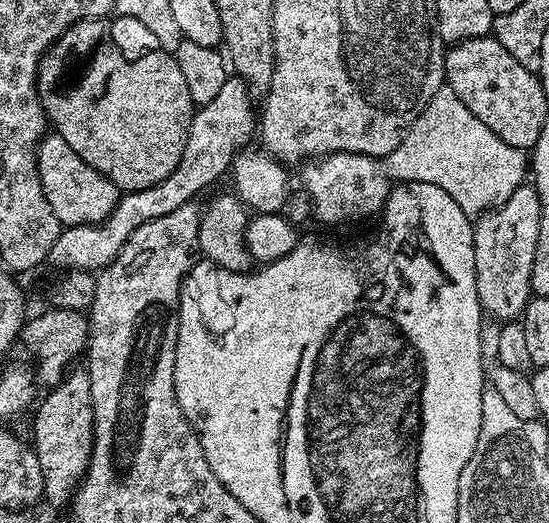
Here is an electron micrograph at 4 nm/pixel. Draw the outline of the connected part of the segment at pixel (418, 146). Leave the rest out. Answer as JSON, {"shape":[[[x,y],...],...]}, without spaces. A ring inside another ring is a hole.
{"shape":[[[446,84],[406,129],[398,148],[382,165],[389,181],[437,184],[469,218],[500,206],[523,185],[528,174],[527,155],[499,140]]]}

